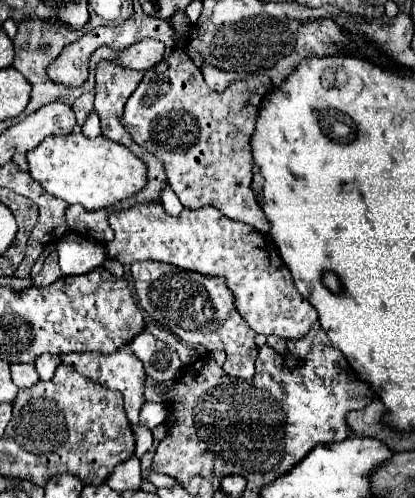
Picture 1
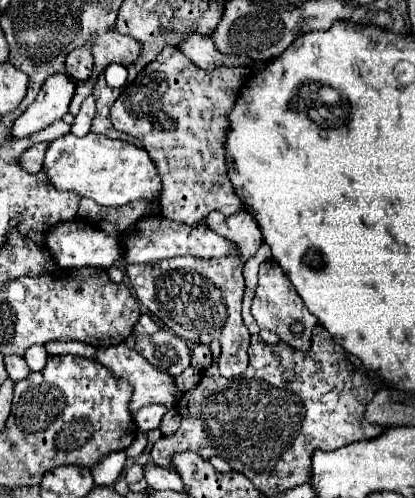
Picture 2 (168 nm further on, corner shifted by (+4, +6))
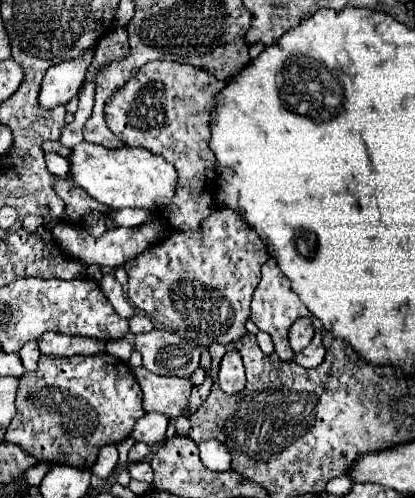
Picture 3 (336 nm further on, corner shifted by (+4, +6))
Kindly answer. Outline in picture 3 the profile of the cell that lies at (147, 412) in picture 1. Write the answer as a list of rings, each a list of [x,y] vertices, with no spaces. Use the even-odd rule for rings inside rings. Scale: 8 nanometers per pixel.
[[[146,412],[134,426],[132,430],[132,438],[138,442],[146,442],[146,444],[158,444],[164,440],[164,432],[168,426],[168,418],[158,414],[158,412]]]

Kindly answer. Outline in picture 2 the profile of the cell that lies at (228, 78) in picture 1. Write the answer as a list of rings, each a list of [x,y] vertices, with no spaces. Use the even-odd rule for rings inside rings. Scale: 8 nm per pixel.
[[[190,34],[190,36],[182,42],[180,50],[182,50],[196,66],[200,66],[200,68],[204,68],[204,70],[214,70],[214,68],[218,68],[218,66],[230,62],[230,56],[218,52],[216,46],[214,46],[214,42],[212,42],[210,38],[200,38],[198,34]]]

